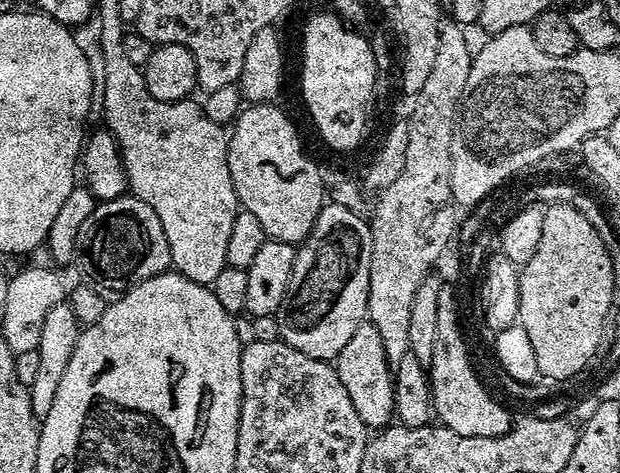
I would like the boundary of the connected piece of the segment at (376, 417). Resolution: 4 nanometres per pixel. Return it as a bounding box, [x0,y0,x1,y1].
[336,321,394,429]

